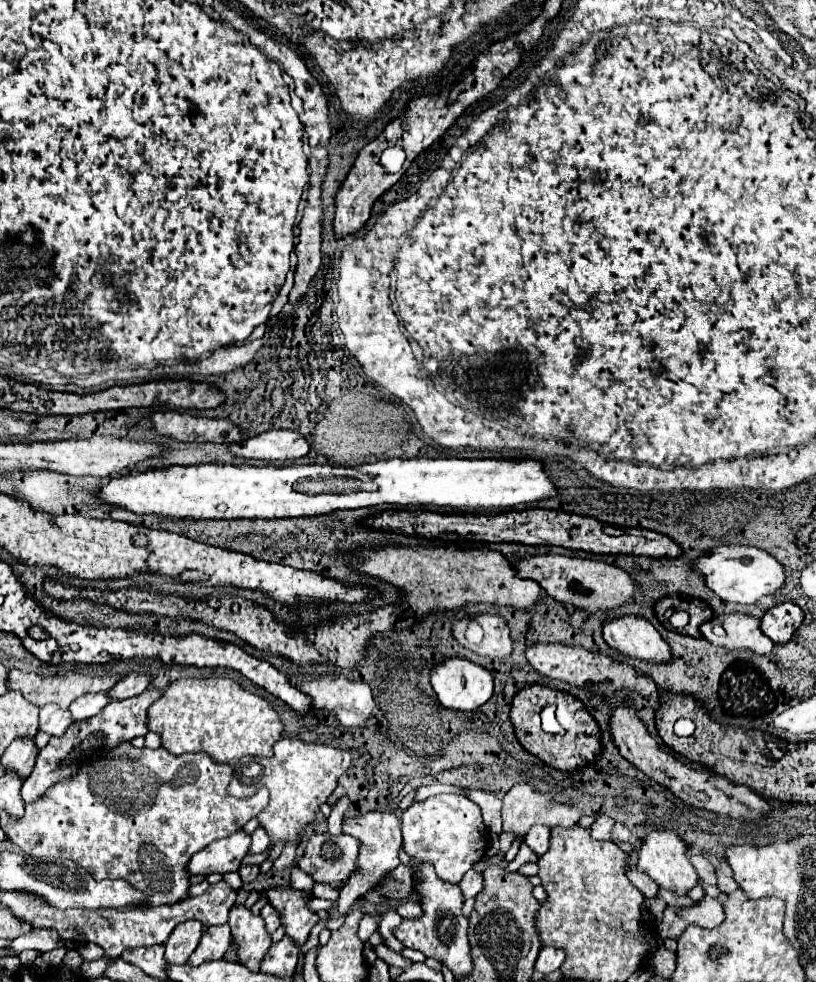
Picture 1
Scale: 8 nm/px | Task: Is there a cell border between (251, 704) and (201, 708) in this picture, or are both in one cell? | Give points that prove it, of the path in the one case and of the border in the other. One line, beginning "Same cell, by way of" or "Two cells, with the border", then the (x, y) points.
Same cell, by way of (226, 707)

